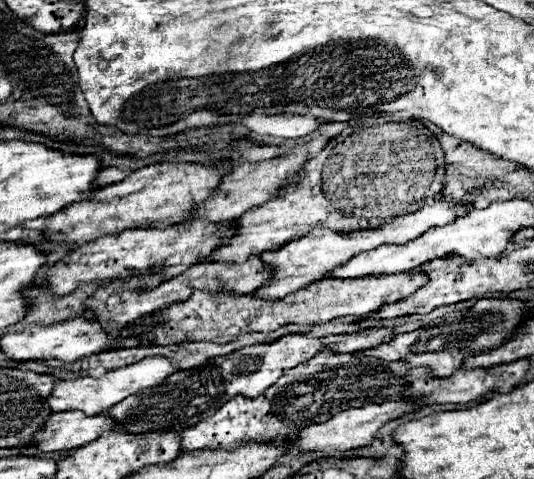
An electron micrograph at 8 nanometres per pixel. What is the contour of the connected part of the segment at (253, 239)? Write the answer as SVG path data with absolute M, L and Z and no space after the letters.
M303 166L303 176L299 176L299 184L291 184L291 188L283 188L283 192L279 196L275 196L275 200L269 200L267 204L261 204L259 208L253 208L251 212L245 212L239 218L239 236L235 236L235 240L231 240L231 244L227 244L227 248L219 248L219 252L211 254L213 260L221 260L221 262L245 262L249 256L253 254L261 254L267 250L275 250L281 248L283 244L305 236L311 228L315 226L323 226L335 232L355 232L355 230L363 230L363 228L371 228L371 224L365 224L365 220L371 218L361 218L361 216L343 216L339 210L335 210L331 206L331 202L325 198L323 188L321 188L321 172L315 170L315 166Z

